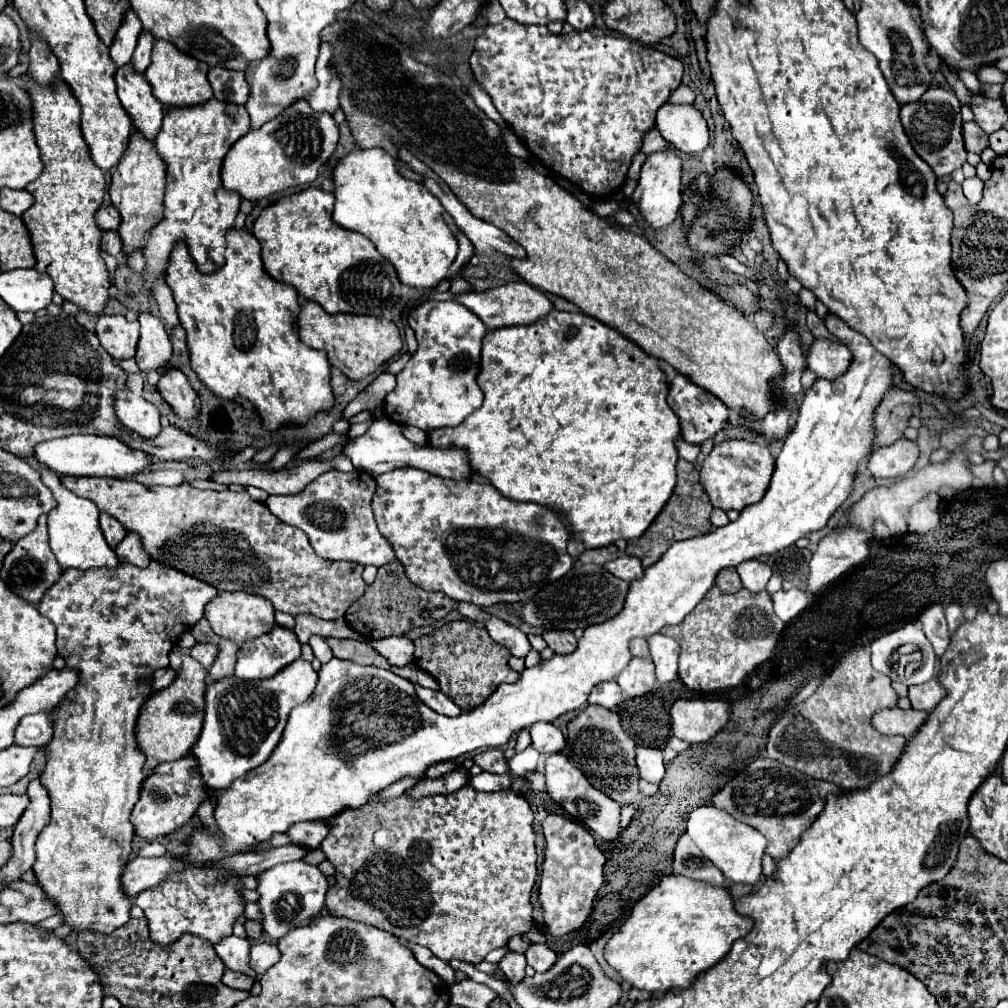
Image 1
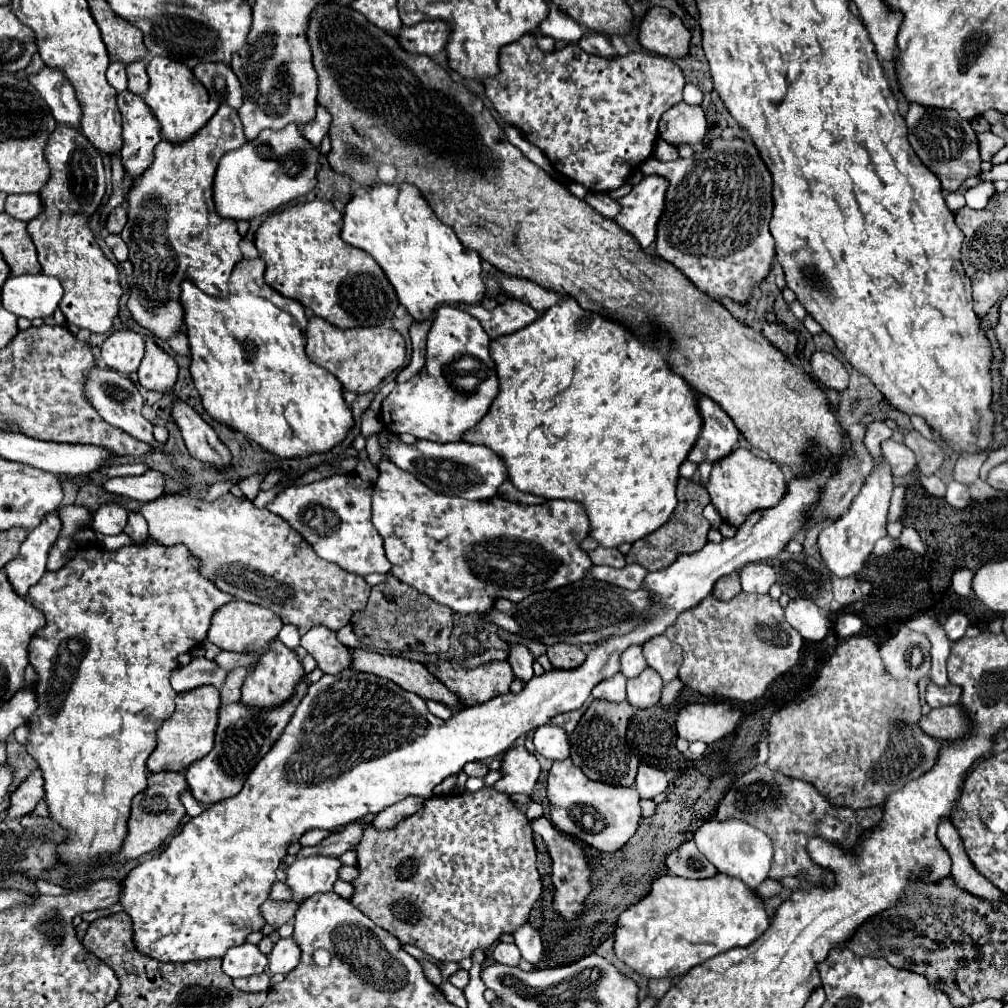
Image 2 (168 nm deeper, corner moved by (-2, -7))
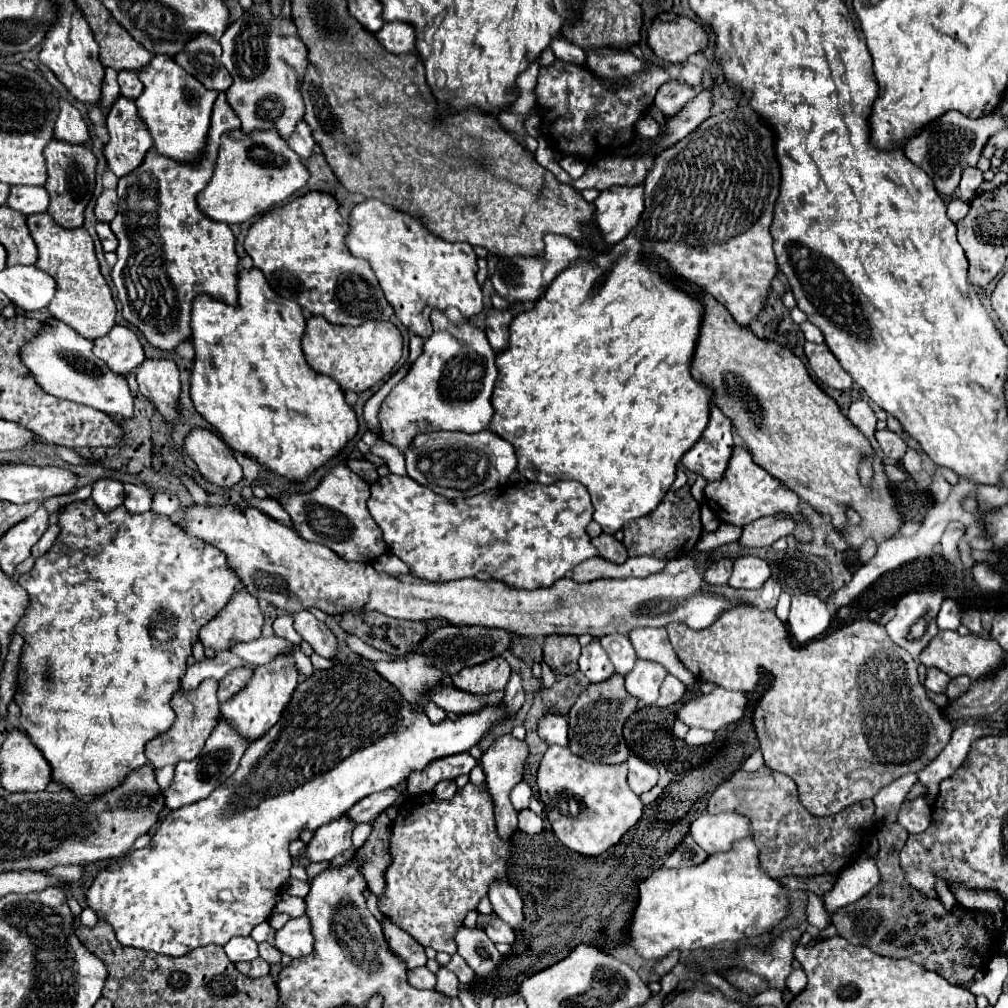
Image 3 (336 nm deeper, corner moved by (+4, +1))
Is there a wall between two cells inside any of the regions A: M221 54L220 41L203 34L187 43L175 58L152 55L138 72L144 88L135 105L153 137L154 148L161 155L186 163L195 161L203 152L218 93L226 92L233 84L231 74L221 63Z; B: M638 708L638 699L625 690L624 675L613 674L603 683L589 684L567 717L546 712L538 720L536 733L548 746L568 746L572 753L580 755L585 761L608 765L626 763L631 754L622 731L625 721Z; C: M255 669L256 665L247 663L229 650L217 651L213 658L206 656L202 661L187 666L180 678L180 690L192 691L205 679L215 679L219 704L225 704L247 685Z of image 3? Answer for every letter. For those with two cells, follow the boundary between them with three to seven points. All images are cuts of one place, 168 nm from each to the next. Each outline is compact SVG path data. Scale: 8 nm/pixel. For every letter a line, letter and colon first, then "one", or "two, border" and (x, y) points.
A: two, border (174, 58), (182, 68), (192, 74), (203, 85), (218, 92)
B: two, border (567, 717), (567, 731), (568, 745)
C: two, border (254, 669), (248, 665), (237, 666), (229, 670), (217, 681)

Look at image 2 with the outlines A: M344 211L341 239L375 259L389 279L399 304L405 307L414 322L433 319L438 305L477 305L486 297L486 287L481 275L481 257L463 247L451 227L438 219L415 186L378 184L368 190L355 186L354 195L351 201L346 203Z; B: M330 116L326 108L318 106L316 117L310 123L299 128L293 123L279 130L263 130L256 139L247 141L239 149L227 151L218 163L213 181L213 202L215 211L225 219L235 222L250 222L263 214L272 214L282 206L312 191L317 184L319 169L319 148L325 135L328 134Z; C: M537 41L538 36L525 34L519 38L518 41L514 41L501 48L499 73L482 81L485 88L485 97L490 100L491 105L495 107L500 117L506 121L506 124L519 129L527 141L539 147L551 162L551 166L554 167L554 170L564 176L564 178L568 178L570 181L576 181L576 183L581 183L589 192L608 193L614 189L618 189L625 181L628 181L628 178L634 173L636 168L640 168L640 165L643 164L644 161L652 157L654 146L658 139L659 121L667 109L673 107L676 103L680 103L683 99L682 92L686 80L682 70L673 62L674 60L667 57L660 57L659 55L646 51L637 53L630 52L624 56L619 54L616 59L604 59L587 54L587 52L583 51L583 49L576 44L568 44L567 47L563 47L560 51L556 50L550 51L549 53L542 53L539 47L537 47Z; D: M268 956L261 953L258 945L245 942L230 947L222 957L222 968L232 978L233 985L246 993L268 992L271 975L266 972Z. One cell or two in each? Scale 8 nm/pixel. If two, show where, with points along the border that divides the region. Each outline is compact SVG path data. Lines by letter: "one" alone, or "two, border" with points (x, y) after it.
A: one
B: two, border (300, 128), (302, 136), (317, 147)
C: one
D: two, border (265, 972), (248, 976), (232, 979)

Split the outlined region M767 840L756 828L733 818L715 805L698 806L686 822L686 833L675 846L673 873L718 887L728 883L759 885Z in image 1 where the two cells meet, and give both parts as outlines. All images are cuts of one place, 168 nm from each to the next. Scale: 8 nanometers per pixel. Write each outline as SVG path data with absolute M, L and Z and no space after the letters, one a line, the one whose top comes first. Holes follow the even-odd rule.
M704 805L698 806L689 814L686 833L730 883L760 884L763 878L762 857L767 840L756 828L733 818L731 814L721 808L716 808L715 805Z
M687 833L682 834L677 841L672 869L673 873L686 876L691 880L728 887L728 878L725 878L717 866L697 848Z

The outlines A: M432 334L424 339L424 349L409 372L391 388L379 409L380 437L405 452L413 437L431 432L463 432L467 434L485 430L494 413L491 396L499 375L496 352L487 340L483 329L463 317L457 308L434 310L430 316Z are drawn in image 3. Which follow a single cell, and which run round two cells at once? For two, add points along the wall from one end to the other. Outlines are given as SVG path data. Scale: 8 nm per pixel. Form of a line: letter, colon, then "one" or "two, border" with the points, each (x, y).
A: one

